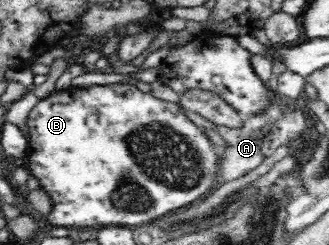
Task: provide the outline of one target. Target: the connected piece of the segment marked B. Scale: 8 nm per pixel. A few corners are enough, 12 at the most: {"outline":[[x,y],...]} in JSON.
{"outline":[[135,82],[28,113],[22,167],[58,227],[138,226],[219,158]]}

